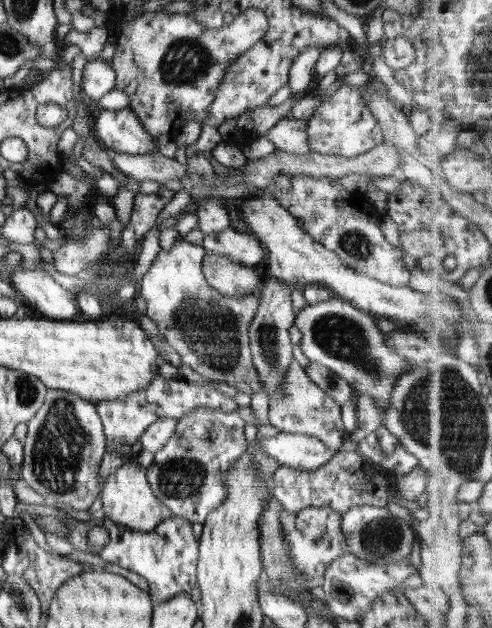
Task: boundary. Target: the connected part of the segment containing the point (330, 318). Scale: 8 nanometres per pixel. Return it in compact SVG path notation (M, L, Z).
M332 296L327 301L300 309L295 326L302 332L301 349L306 358L340 374L354 391L373 397L384 411L380 424L386 428L389 397L394 382L408 372L408 362L386 346L386 335L377 328L373 317L344 299Z

